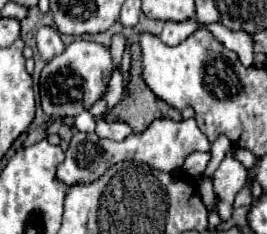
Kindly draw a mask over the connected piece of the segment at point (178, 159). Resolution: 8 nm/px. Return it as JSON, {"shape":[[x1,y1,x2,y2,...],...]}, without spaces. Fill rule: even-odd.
{"shape":[[154,119,146,131,132,133,124,141,112,141,112,139,100,139,96,133,76,133,70,141,70,147,66,151,66,159,58,165,58,179,66,185,84,181,90,183,92,179,98,179,112,163,120,161,140,161,148,163,150,167,158,171,176,171,184,165,186,157,194,151,210,151,210,143,206,135,198,129,194,119]]}

